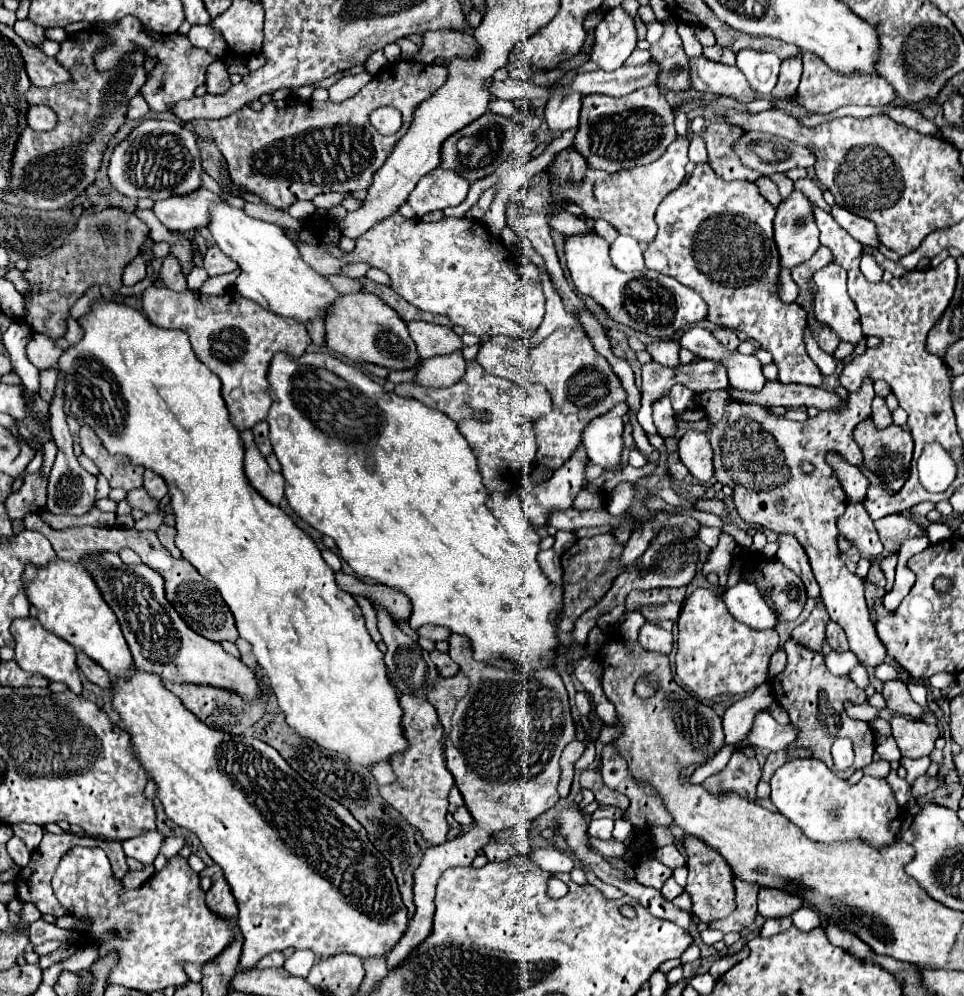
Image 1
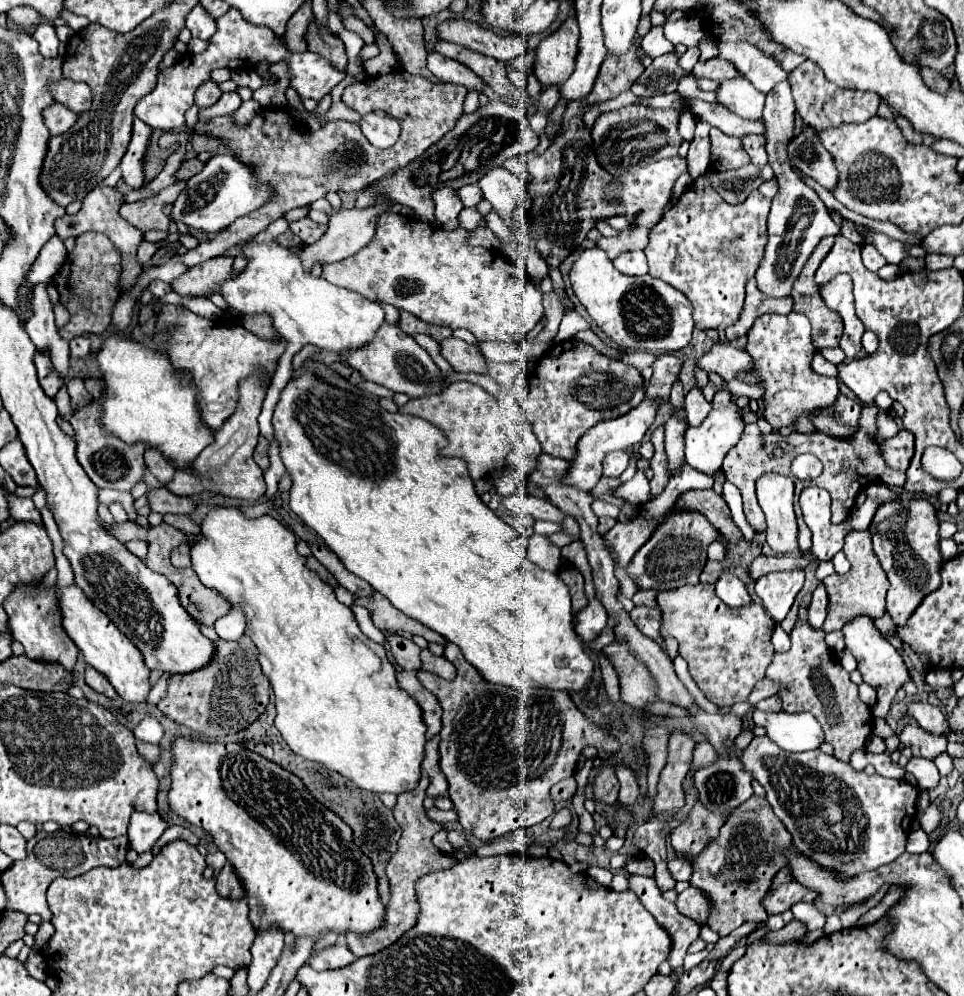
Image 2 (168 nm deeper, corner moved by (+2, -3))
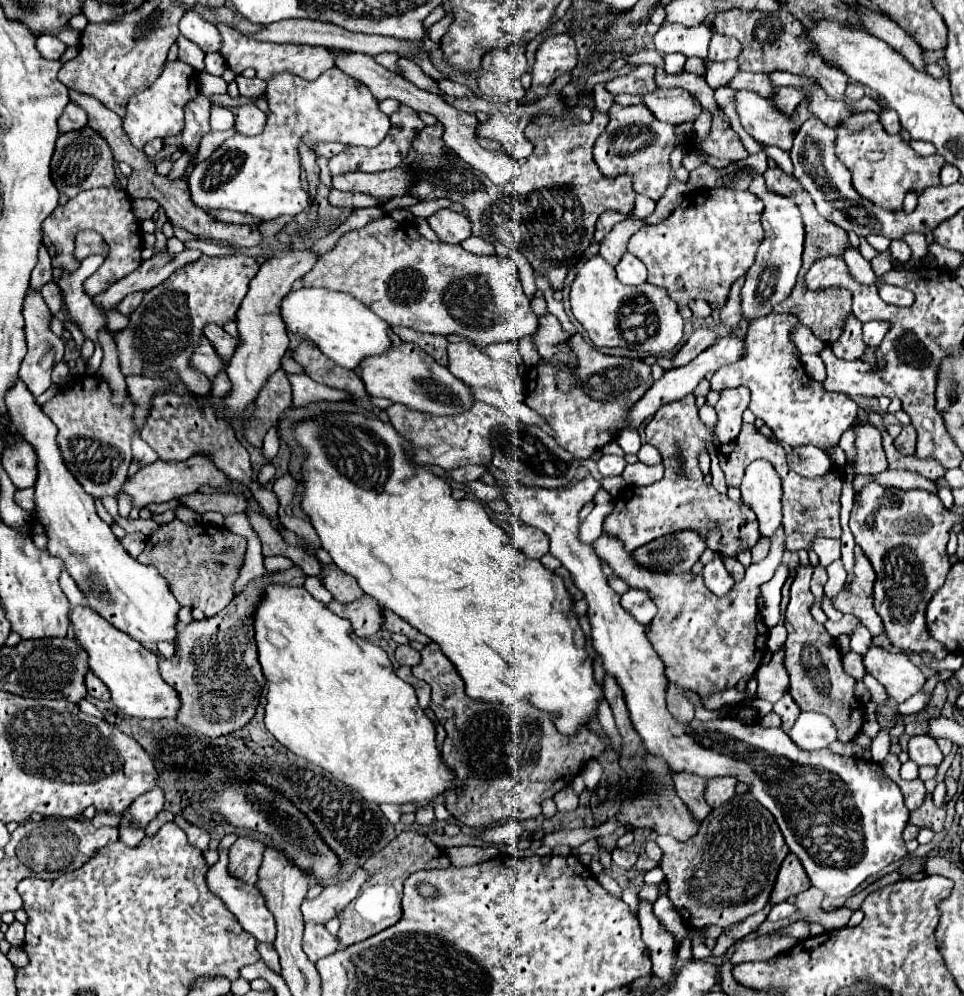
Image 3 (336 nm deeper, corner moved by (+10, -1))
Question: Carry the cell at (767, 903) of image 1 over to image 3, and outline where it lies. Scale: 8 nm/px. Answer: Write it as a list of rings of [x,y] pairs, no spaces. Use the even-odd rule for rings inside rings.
[[[788,854],[788,858],[782,862],[780,872],[776,876],[776,884],[770,894],[770,904],[774,906],[808,888],[810,888],[810,880],[808,880],[806,872],[802,870],[802,864],[798,862],[798,858],[794,858],[794,854]]]

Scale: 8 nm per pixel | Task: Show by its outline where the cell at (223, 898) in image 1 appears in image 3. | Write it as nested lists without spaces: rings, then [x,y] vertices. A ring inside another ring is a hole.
[[[238,838],[228,850],[228,872],[246,884],[256,884],[262,852],[262,842],[252,838]]]

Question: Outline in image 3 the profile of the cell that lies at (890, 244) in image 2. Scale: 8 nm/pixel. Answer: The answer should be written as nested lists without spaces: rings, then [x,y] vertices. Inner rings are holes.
[[[892,240],[888,250],[890,250],[892,258],[896,258],[898,262],[908,262],[910,260],[910,248],[902,240]]]

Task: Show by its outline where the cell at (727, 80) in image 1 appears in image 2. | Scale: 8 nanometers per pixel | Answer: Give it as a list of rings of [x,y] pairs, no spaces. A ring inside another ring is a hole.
[[[734,78],[720,82],[720,90],[716,92],[718,100],[730,108],[730,112],[746,118],[746,120],[762,120],[764,94],[758,92],[750,80]]]

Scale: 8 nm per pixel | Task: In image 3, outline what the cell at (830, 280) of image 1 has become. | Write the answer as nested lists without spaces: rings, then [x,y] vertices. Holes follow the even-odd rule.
[[[854,314],[846,316],[842,336],[836,342],[832,342],[830,348],[838,358],[844,358],[844,360],[858,360],[862,356],[866,348],[862,342],[862,322],[858,322]]]

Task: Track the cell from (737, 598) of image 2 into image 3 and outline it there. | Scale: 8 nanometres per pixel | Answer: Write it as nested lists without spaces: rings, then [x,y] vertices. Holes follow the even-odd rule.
[[[716,556],[710,564],[704,566],[702,576],[706,576],[706,586],[710,592],[714,592],[718,598],[724,598],[734,588],[734,578],[724,568],[722,560]]]

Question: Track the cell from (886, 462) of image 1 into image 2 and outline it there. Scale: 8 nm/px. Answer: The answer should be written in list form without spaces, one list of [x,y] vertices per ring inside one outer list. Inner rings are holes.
[[[902,430],[898,436],[890,440],[882,440],[882,456],[890,468],[906,470],[914,456],[914,434]]]

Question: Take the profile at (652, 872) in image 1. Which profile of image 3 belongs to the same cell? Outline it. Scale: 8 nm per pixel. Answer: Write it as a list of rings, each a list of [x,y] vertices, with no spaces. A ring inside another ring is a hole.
[[[612,850],[612,862],[614,862],[618,868],[630,870],[630,868],[636,866],[636,862],[638,862],[638,854],[634,854],[634,852],[626,852],[626,850]]]

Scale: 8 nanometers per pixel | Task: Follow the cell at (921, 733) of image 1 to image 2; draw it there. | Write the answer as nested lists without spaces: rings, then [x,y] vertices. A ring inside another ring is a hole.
[[[906,726],[900,732],[900,742],[904,742],[912,750],[914,758],[926,758],[926,760],[934,760],[936,756],[946,752],[948,744],[946,736],[928,734],[920,726]]]

